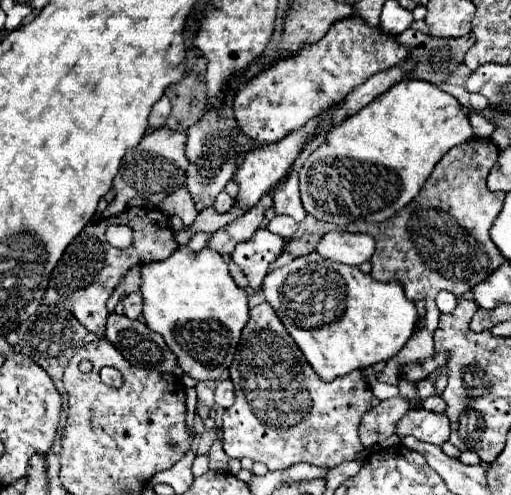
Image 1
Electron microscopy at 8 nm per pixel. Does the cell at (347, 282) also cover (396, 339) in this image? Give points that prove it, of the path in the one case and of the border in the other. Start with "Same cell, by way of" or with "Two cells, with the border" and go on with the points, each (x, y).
Same cell, by way of (366, 313)

